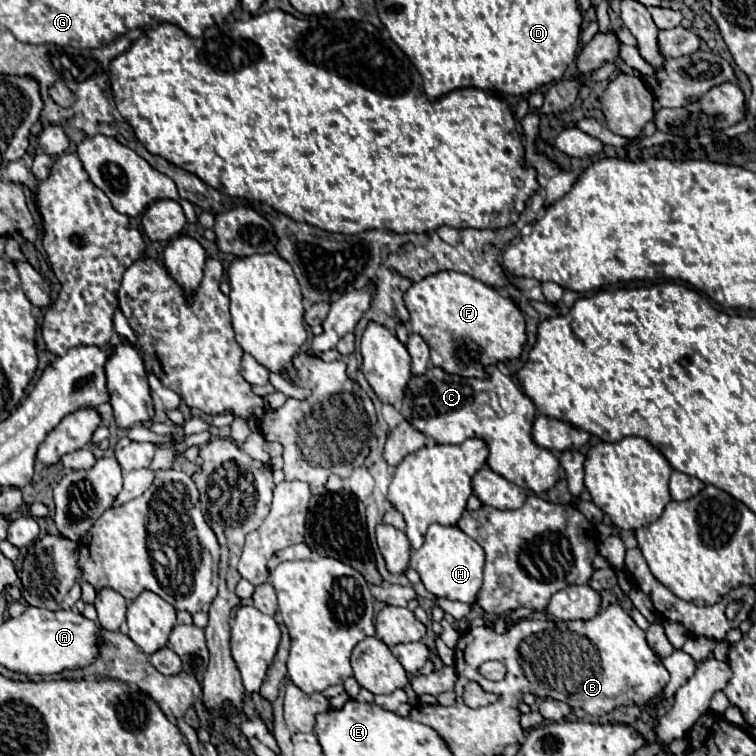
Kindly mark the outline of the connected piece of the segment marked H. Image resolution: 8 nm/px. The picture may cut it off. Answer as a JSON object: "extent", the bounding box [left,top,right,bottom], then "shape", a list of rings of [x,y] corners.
{"extent":[411,523,485,603],"shape":[[[433,523],[427,529],[425,543],[421,545],[421,549],[413,551],[411,557],[411,567],[419,573],[429,593],[463,603],[475,603],[475,595],[483,583],[483,563],[485,553],[475,539],[465,535],[459,527],[439,523]]]}

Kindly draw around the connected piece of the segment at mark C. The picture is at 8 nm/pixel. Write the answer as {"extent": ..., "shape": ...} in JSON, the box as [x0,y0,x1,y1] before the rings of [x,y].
{"extent":[399,365,561,495],"shape":[[[491,365],[485,371],[489,379],[465,379],[445,373],[439,367],[429,367],[423,375],[413,375],[407,383],[399,413],[435,443],[463,443],[467,437],[483,439],[489,447],[487,465],[495,473],[541,495],[559,481],[561,469],[559,459],[549,449],[537,447],[531,439],[535,405],[519,385],[497,367]]]}

